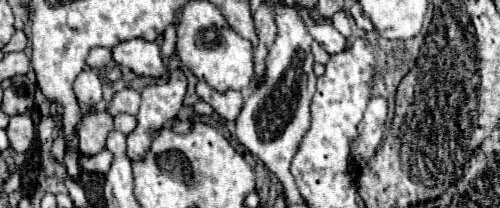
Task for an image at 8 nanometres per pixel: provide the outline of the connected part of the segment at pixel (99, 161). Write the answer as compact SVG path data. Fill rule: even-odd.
M102 149L98 155L82 155L78 159L80 167L86 169L86 171L100 171L102 174L106 174L108 171L108 165L112 165L112 153L108 153L108 149Z

